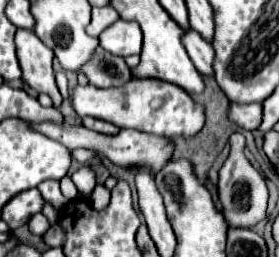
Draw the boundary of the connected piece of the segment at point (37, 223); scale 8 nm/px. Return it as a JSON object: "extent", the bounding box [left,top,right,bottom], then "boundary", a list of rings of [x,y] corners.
{"extent":[29,215,49,235],"boundary":[[[35,215],[35,217],[29,221],[29,229],[31,229],[31,233],[35,233],[35,235],[45,235],[47,229],[49,229],[47,217],[45,217],[45,215]]]}

